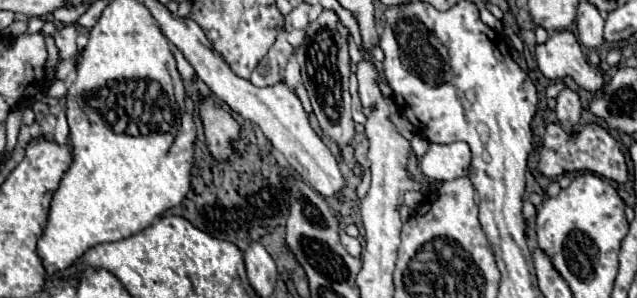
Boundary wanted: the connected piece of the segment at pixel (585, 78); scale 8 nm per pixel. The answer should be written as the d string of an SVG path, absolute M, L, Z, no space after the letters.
M571 30L553 32L545 44L537 44L535 60L543 76L549 80L563 80L565 76L571 76L589 92L597 92L605 84L603 72L581 58L581 46Z

